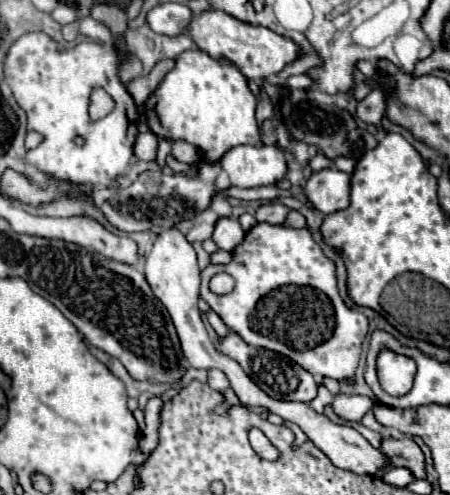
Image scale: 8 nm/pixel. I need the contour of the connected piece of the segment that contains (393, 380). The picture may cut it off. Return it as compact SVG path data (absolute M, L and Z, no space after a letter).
M383 348L377 356L377 378L383 390L390 395L407 394L412 388L416 371L417 367L413 358L395 354L389 348Z

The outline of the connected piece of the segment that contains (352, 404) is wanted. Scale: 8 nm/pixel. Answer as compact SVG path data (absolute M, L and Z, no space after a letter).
M335 394L331 400L331 408L343 420L361 420L373 406L373 400L367 396L351 396L351 394Z

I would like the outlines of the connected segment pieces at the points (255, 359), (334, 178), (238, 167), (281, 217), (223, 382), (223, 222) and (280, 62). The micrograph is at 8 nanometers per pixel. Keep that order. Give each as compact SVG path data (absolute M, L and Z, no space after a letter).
M229 332L225 340L221 340L217 344L217 348L225 354L225 356L231 356L243 370L245 374L265 392L269 394L271 398L275 400L293 400L293 402L305 402L309 404L315 396L317 396L317 384L313 380L313 376L293 364L287 356L279 354L279 352L273 352L273 350L265 350L265 348L255 348L255 346L247 346L235 332Z
M327 168L309 176L305 184L305 194L315 210L331 214L337 210L345 210L349 206L349 188L349 174L335 168Z
M237 146L221 158L231 186L255 188L277 184L287 174L287 152L279 146Z
M267 202L257 208L257 222L271 222L271 224L283 224L289 214L289 208L281 202Z
M209 370L209 386L213 388L213 390L217 390L217 392L223 392L223 390L227 390L229 388L229 382L227 382L227 376L221 372L221 370Z
M219 218L213 232L213 242L221 248L231 252L239 242L243 242L243 228L237 218Z
M209 10L207 14L193 16L189 34L195 40L195 44L201 50L205 50L211 58L215 58L215 60L225 58L247 80L259 80L259 82L263 82L265 78L283 70L283 66L287 62L291 62L291 58L295 58L295 54L299 52L295 42L291 42L289 38L283 38L263 26L247 26L245 22L239 22L237 18L231 18L229 14L223 14L219 10Z

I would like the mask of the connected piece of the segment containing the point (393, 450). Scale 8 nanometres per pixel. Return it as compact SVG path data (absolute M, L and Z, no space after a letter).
M383 438L381 440L381 452L387 456L389 468L403 466L409 468L415 478L425 478L423 468L423 452L411 438Z

